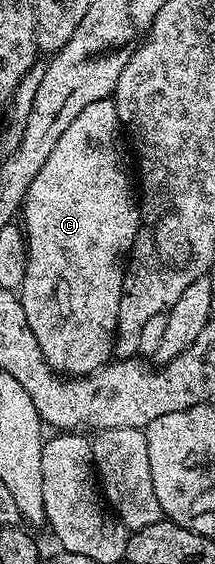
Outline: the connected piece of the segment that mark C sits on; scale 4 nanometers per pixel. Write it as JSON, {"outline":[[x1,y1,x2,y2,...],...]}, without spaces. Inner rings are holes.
{"outline":[[114,98,93,101,93,105,81,109,81,113,77,113,77,117,73,117,73,121,65,129,65,133,61,133,57,145,53,145,53,153,49,153,45,165,41,165,41,173,37,173,37,177,33,177,33,181,29,185,27,200,23,203,21,223,27,237,27,268,23,278,21,298,25,309,25,318,29,321,29,329,33,329,33,337,37,337,37,345,41,345,41,353,45,353,45,361,63,377,91,375,109,362,115,350,115,332,119,330,125,260,130,256,131,247,135,244,135,238,139,232,139,212,141,210,141,203,137,198,137,187,133,182,133,167,132,164,131,167,127,164,127,155,129,159,123,124,117,117]]}

